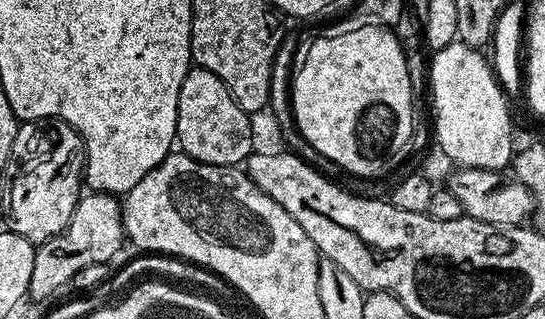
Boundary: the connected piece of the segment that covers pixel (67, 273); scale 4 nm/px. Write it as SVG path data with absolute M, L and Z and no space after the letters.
M88 191L80 195L73 210L71 220L60 236L49 238L38 245L33 258L33 278L29 278L29 296L32 300L50 301L54 292L59 292L70 285L77 270L94 264L110 265L111 259L125 244L123 234L123 209L116 197L107 192Z

